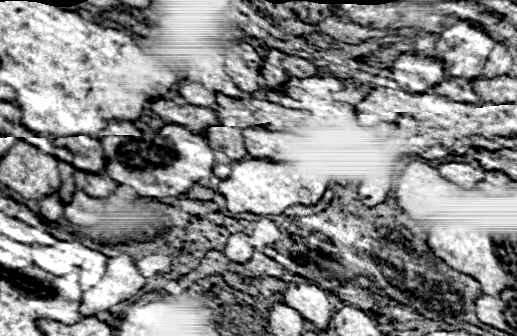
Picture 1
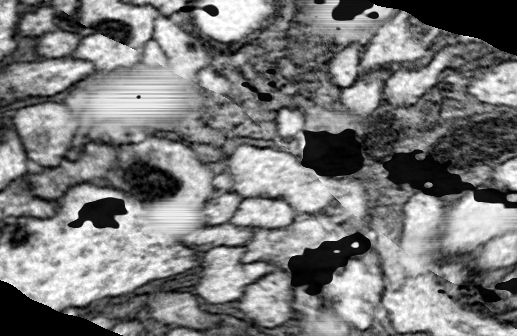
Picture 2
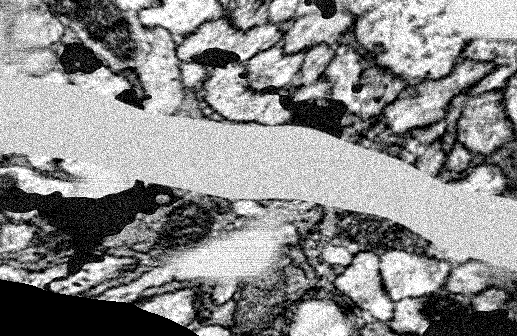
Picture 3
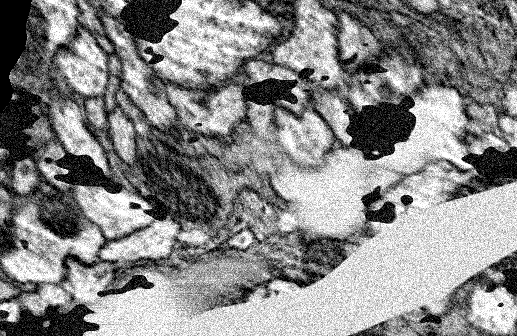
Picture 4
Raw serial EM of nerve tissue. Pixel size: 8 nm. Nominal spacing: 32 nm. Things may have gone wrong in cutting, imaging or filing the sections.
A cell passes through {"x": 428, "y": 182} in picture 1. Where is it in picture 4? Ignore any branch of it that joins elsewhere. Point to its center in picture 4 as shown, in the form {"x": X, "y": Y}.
{"x": 493, "y": 310}

